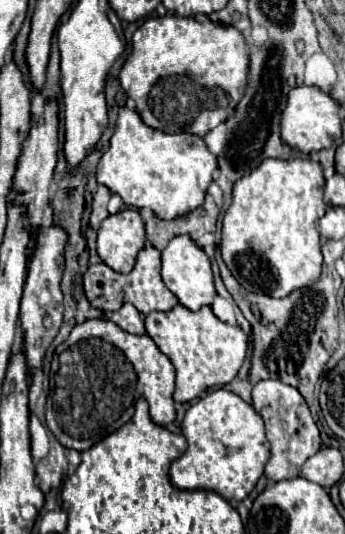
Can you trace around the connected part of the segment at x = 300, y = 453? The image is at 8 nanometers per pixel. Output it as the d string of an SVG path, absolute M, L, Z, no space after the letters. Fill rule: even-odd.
M262 380L252 390L252 406L264 418L266 438L270 442L270 460L266 464L264 476L272 482L286 480L286 478L298 478L302 464L310 456L314 456L322 446L318 426L308 410L304 396L296 388L280 380Z

